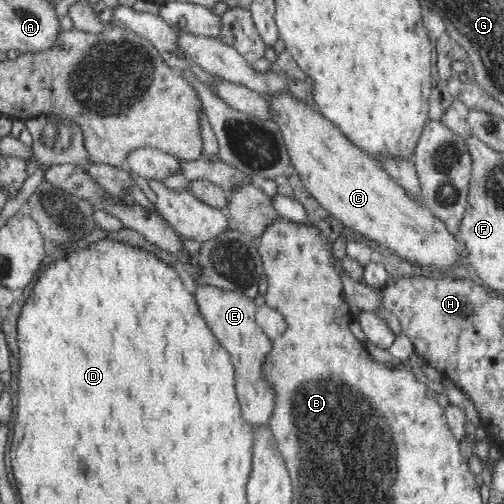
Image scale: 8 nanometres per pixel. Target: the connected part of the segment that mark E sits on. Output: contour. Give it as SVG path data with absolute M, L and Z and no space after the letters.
M196 285L193 296L201 318L209 326L209 330L222 348L229 352L235 372L235 391L244 420L253 426L268 425L269 416L275 405L275 392L263 380L263 375L260 375L260 364L263 363L267 352L272 350L272 341L256 324L257 306L254 298L240 290L232 291L212 285Z

